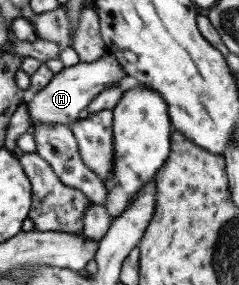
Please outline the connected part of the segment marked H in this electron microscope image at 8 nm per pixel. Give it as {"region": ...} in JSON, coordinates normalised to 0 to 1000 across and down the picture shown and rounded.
{"region":[[[448,189],[397,218],[331,214],[305,232],[272,235],[259,249],[230,256],[226,270],[155,319],[155,330],[109,344],[105,368],[130,439],[151,442],[159,428],[305,439],[331,418],[331,393],[368,379],[372,361],[414,330],[414,319],[444,302],[502,302],[506,277],[527,263],[510,232],[498,232],[498,214]]]}

